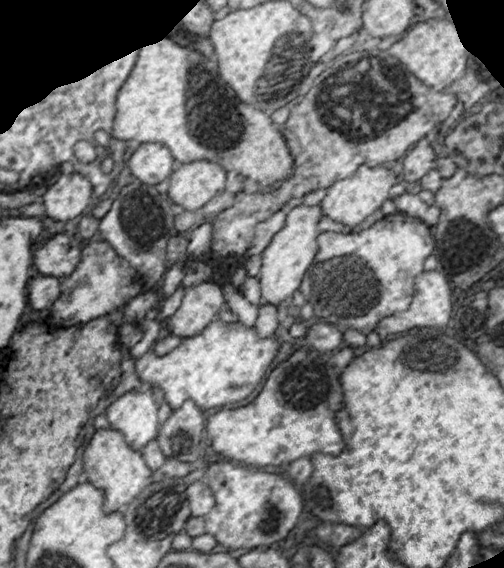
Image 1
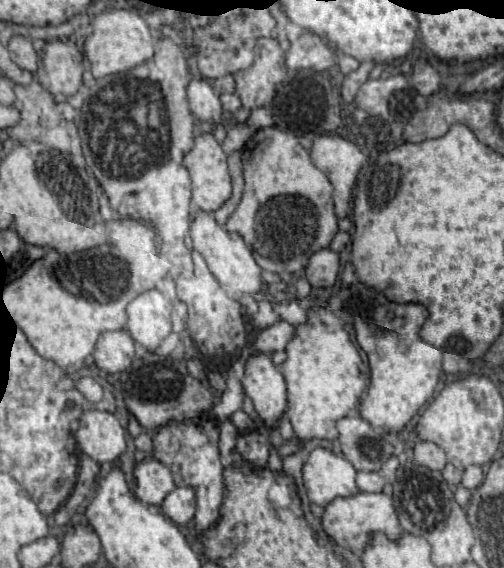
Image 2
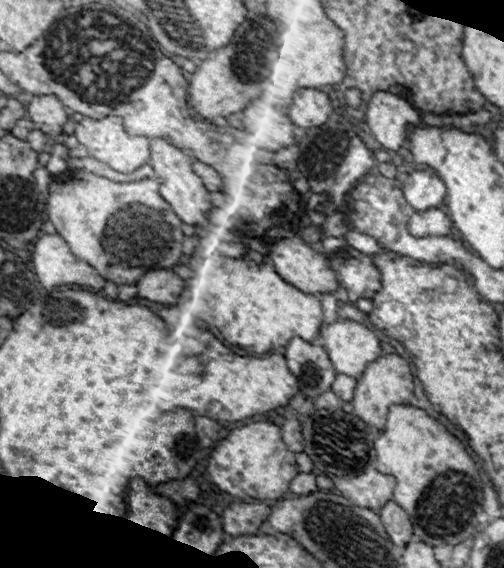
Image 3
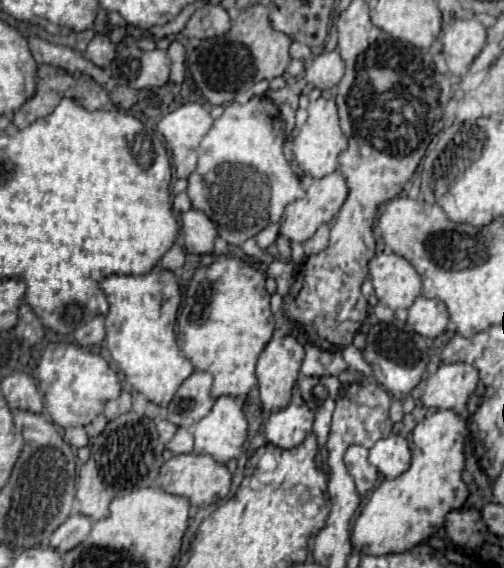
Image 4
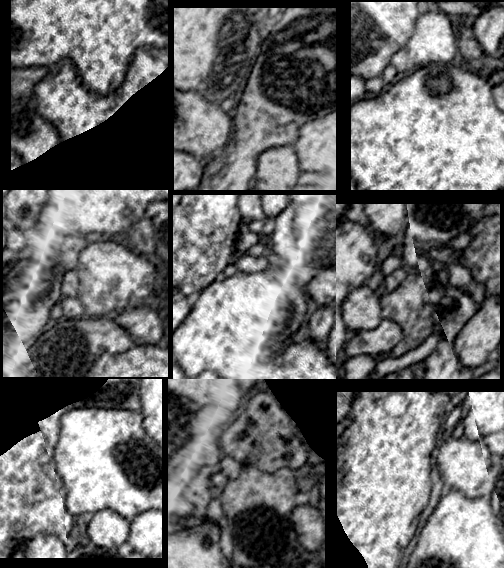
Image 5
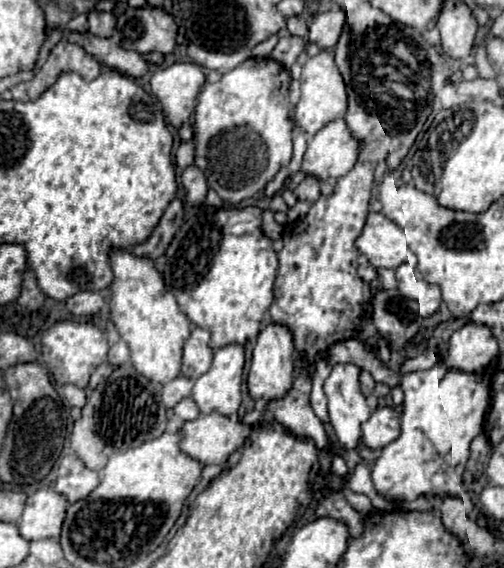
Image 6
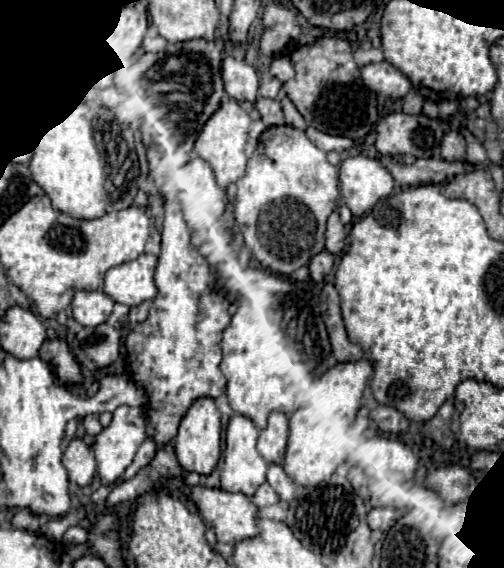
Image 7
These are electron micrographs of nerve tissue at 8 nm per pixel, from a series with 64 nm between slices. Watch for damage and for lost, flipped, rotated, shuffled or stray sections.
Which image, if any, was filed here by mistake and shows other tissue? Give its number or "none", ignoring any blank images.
none

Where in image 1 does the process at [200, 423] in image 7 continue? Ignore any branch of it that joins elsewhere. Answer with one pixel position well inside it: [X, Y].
[201, 304]

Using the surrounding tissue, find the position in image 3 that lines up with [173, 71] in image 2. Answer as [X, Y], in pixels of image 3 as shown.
[30, 77]

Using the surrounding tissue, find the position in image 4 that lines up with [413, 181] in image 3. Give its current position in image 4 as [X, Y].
[397, 438]

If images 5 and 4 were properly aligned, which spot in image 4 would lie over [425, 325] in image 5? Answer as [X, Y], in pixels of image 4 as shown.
[339, 418]

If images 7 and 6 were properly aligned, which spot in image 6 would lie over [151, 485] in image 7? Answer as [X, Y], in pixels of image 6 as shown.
[302, 431]

